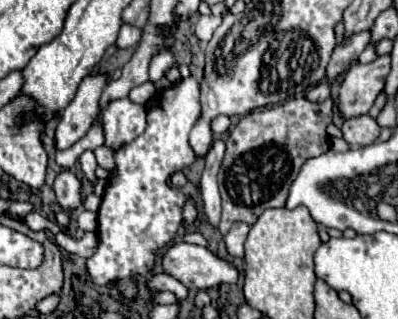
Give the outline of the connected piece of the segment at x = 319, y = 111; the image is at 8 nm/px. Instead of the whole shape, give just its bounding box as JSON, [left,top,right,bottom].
[219,96,335,236]

